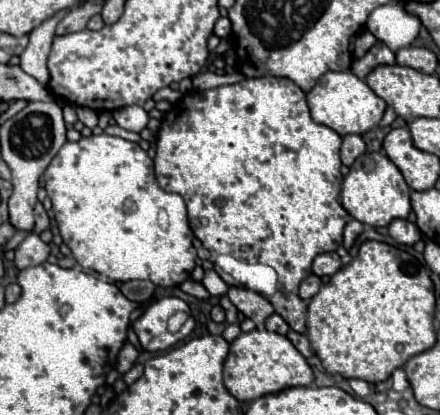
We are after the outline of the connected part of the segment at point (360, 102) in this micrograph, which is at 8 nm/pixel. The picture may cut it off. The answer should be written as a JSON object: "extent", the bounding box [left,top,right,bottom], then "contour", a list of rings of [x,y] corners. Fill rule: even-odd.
{"extent":[307,72,387,136],"contour":[[[325,72],[315,84],[315,88],[307,92],[307,104],[311,110],[311,118],[317,124],[335,130],[341,136],[365,134],[367,130],[379,124],[387,108],[387,104],[353,72]]]}

